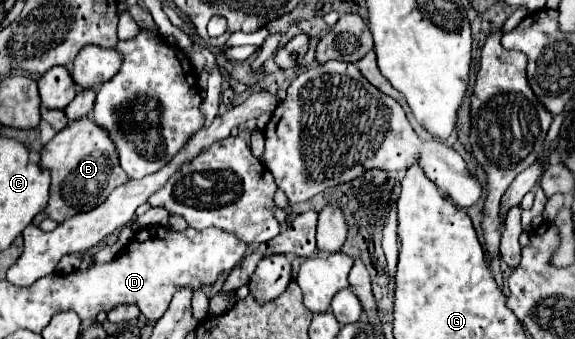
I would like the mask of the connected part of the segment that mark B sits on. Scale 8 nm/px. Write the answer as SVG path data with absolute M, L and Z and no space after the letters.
M90 116L68 122L68 126L62 128L42 148L40 166L50 172L52 188L48 206L38 216L34 216L34 226L40 226L40 222L46 220L46 216L56 222L64 222L66 218L72 218L78 212L88 212L102 204L116 186L128 182L128 176L120 168L118 152L112 140L100 126L94 124Z

